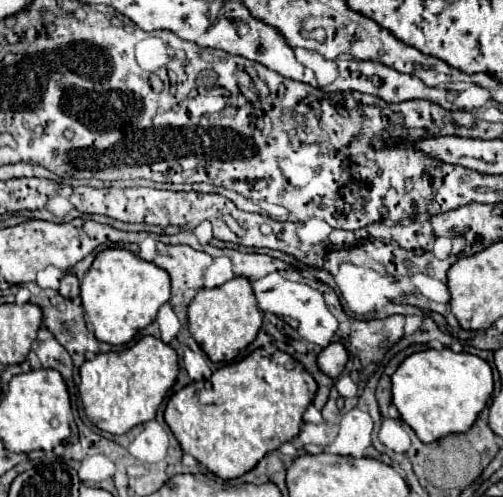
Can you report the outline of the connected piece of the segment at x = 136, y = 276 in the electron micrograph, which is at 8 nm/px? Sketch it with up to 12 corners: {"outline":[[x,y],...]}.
{"outline":[[125,248],[81,282],[97,340],[127,344],[169,302],[171,278]]}

